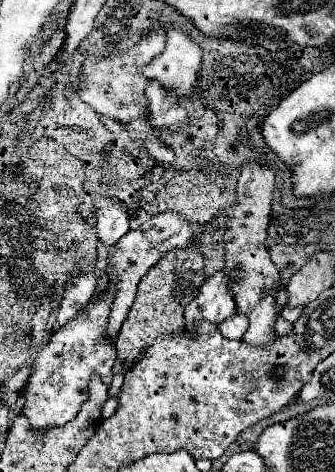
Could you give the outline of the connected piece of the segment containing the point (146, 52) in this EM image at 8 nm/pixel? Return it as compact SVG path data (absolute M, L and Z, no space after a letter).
M156 30L156 32L150 32L148 38L144 38L142 42L138 42L136 46L132 46L132 50L126 50L124 54L120 56L114 56L114 58L100 58L94 60L92 68L94 72L104 72L104 76L90 76L90 74L84 74L86 82L80 82L80 98L84 102L88 102L100 116L106 116L114 122L120 122L120 124L126 124L130 126L132 132L140 134L142 142L144 142L144 148L150 152L150 156L166 166L168 170L172 170L174 166L174 160L176 160L176 154L170 146L166 146L162 140L160 140L160 130L154 128L150 124L150 110L148 110L148 98L144 94L144 88L148 86L148 78L144 76L144 66L152 62L152 58L156 58L162 50L164 50L164 44L166 44L166 34L164 30Z

